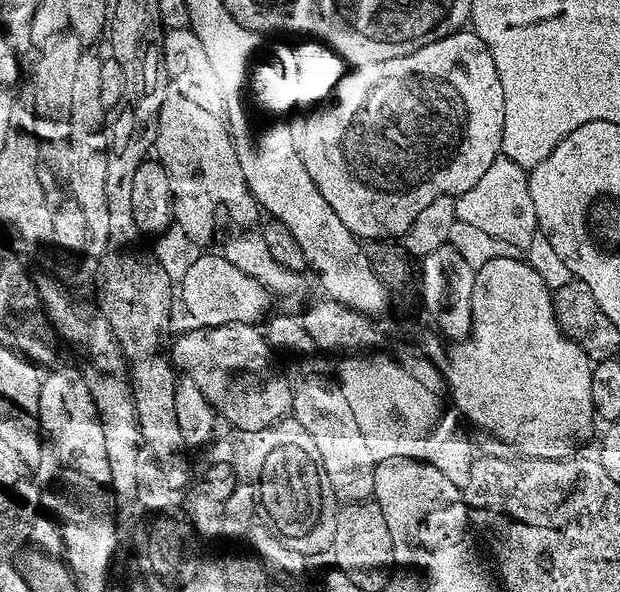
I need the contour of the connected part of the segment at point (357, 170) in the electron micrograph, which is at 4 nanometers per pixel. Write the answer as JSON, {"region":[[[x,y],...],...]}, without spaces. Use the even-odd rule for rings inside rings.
{"region":[[[473,31],[453,33],[436,43],[428,43],[428,47],[420,47],[420,51],[412,51],[412,55],[404,55],[400,59],[384,59],[384,63],[372,63],[359,69],[351,69],[342,76],[340,83],[336,83],[328,103],[311,113],[314,114],[306,125],[306,138],[301,138],[300,141],[304,167],[308,167],[308,175],[312,175],[312,183],[316,183],[320,195],[328,199],[328,207],[332,207],[332,211],[340,215],[344,227],[348,227],[348,231],[352,231],[355,237],[370,243],[405,237],[416,215],[420,215],[420,211],[424,211],[424,207],[428,207],[432,199],[461,196],[483,178],[485,171],[502,152],[504,87],[500,87],[500,75],[496,75],[496,63],[492,63],[492,55],[484,39],[477,37]]]}

